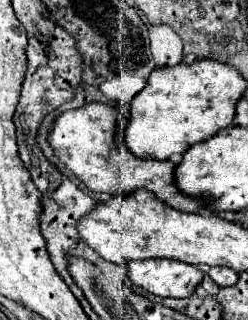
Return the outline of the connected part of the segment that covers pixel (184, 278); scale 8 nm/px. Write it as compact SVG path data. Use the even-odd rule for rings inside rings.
M146 259L142 263L128 263L128 277L134 285L146 289L148 293L154 293L158 297L190 297L194 293L194 289L198 287L198 283L202 281L204 273L192 265L186 265L182 261L174 261L174 259Z

